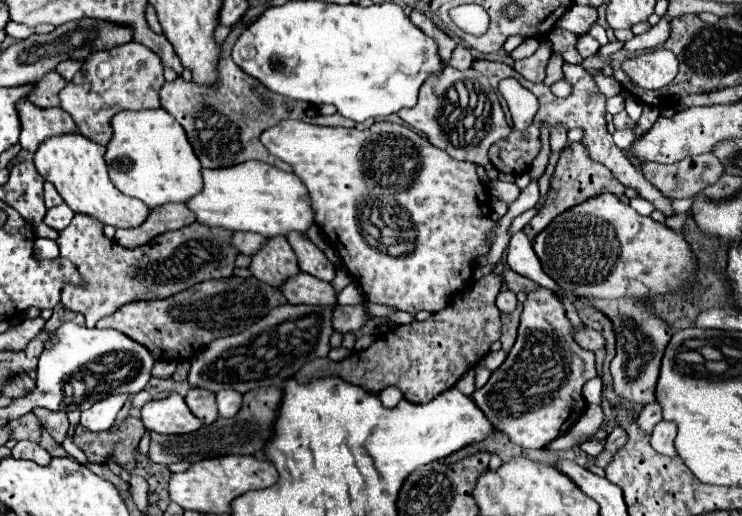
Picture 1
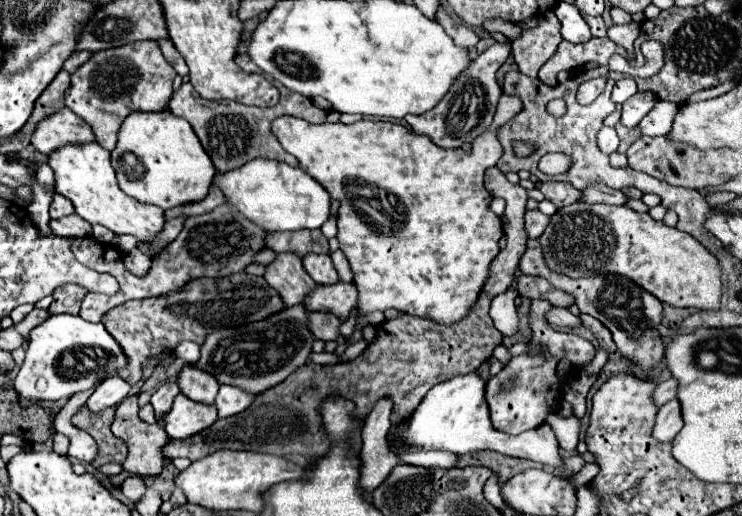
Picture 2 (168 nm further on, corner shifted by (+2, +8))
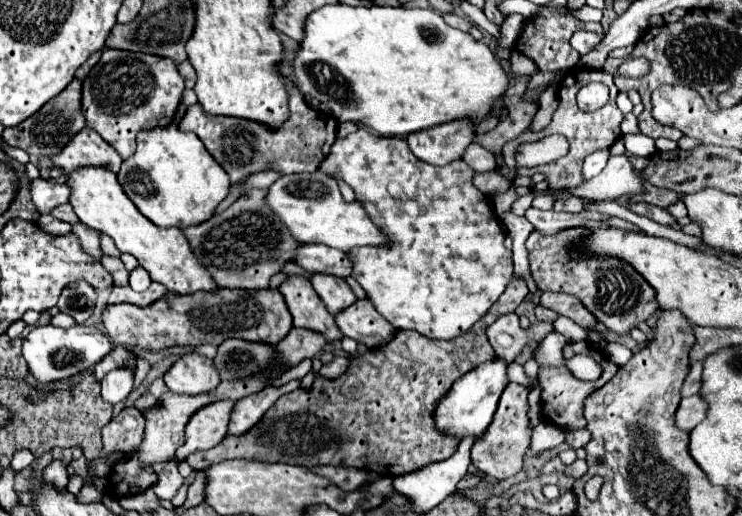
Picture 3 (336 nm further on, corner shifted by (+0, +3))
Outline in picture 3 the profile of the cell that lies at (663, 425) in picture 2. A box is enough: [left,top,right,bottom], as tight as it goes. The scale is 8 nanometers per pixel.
[675,395,707,431]

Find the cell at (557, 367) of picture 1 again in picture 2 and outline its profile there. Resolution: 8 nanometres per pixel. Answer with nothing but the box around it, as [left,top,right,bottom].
[485,300,595,434]

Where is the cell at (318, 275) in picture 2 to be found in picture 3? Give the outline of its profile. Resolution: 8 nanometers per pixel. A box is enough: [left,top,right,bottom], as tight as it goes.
[311,273,357,315]

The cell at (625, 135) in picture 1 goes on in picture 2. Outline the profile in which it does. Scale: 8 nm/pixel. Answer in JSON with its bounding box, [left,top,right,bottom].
[599,126,619,154]

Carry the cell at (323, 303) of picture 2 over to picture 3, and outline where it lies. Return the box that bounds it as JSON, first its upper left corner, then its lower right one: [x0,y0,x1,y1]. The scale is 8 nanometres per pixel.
[335,299,397,349]

